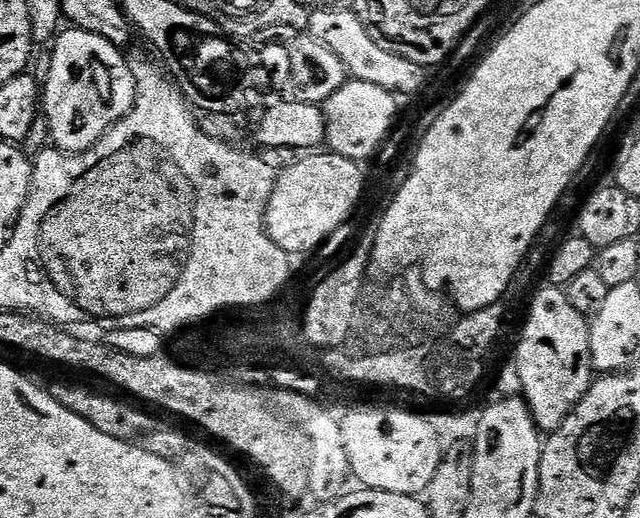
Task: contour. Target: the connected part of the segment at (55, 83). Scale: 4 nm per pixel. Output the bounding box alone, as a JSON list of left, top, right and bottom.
[40,28,136,154]

